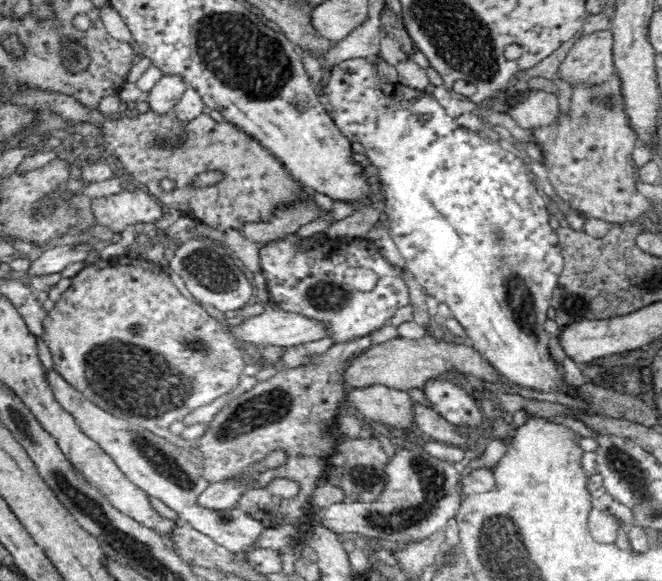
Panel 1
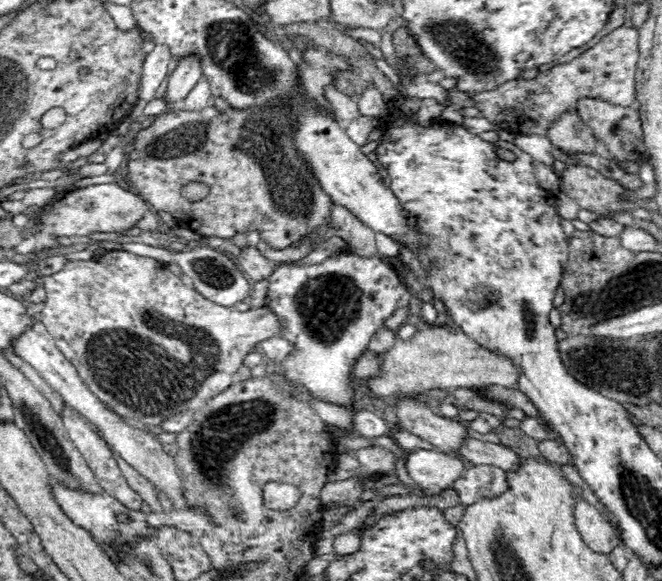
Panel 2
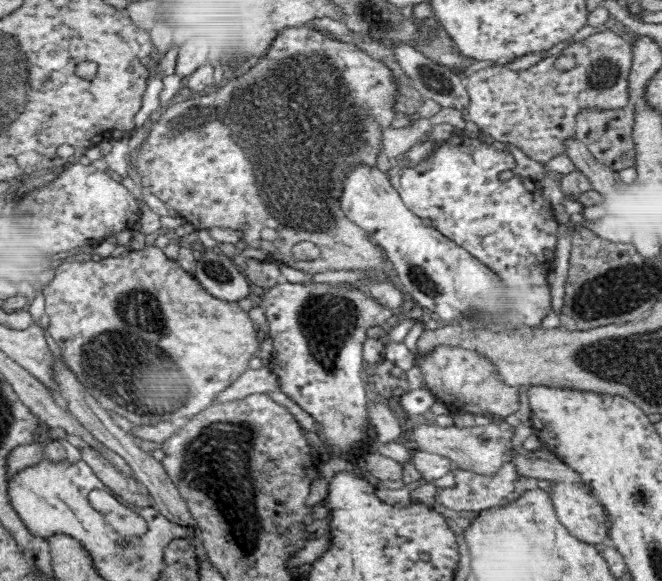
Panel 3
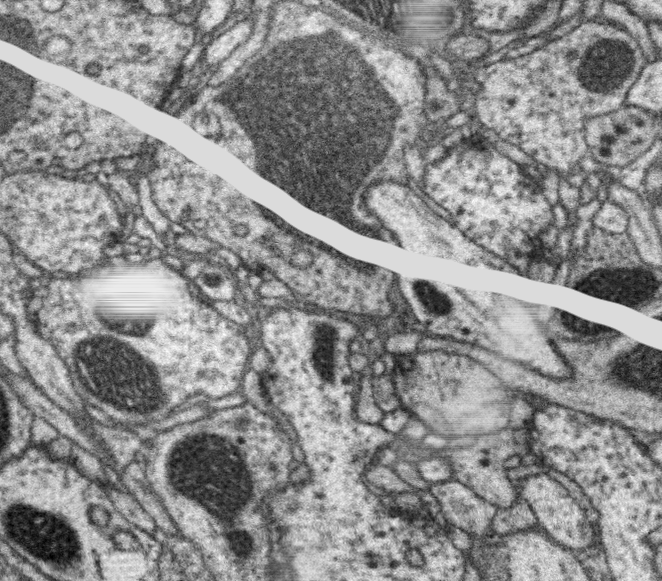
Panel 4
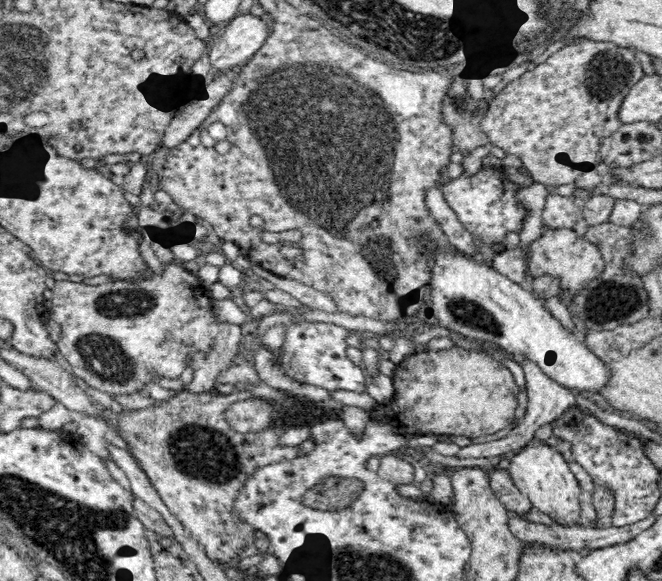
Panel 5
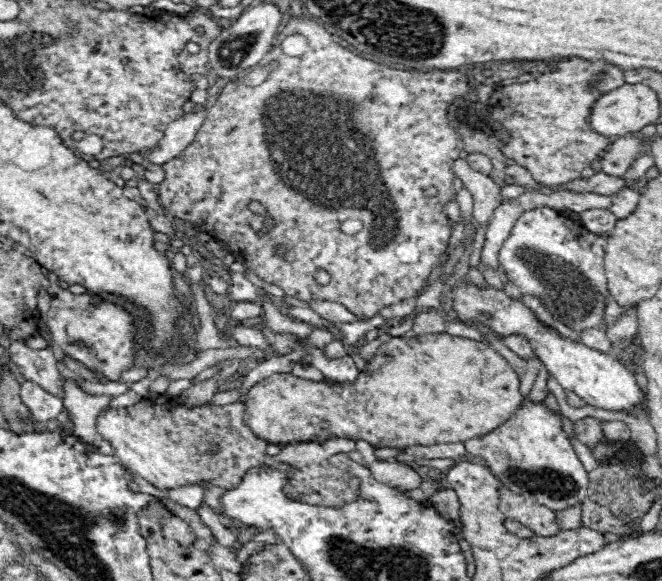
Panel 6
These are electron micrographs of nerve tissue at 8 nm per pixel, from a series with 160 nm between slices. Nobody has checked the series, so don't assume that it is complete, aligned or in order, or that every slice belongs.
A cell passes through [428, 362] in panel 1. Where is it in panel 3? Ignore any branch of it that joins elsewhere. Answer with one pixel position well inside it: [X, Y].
[658, 363]

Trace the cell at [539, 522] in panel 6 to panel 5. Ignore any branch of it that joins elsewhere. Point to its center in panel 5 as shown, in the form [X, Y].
[502, 485]

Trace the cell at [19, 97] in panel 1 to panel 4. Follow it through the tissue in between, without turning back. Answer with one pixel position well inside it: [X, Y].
[313, 119]

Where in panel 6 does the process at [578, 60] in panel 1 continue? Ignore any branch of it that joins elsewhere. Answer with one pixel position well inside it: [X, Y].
[549, 118]

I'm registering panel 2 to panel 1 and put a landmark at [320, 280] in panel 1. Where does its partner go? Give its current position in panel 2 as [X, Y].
[320, 272]

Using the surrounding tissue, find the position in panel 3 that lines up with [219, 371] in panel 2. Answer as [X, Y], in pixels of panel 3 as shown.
[228, 374]

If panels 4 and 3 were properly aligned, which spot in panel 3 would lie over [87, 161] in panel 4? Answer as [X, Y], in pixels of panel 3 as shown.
[91, 151]

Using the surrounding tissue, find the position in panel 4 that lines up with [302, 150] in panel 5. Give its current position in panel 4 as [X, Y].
[300, 138]

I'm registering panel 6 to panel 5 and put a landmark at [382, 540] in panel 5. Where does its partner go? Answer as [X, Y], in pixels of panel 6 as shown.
[380, 544]

